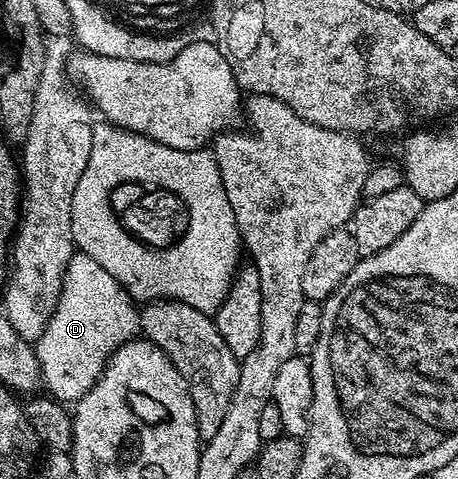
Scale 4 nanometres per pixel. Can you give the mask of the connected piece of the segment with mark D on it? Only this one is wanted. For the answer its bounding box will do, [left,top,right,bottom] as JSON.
[36,252,140,404]

